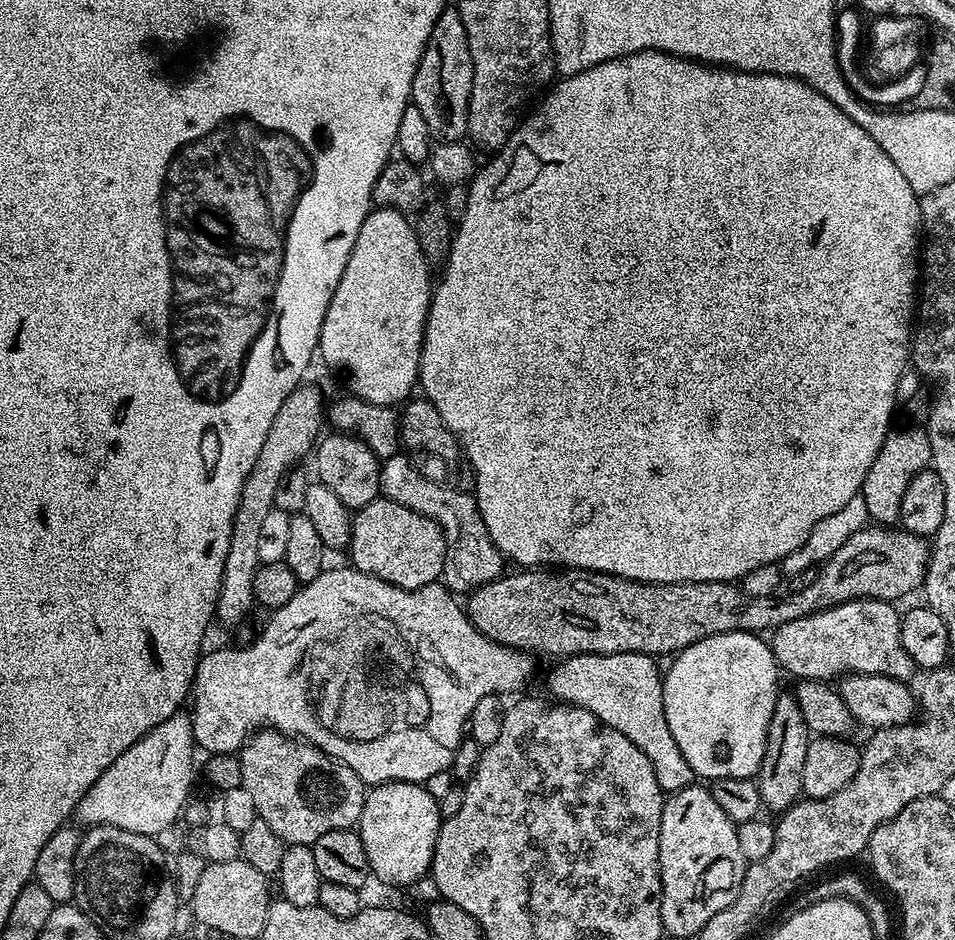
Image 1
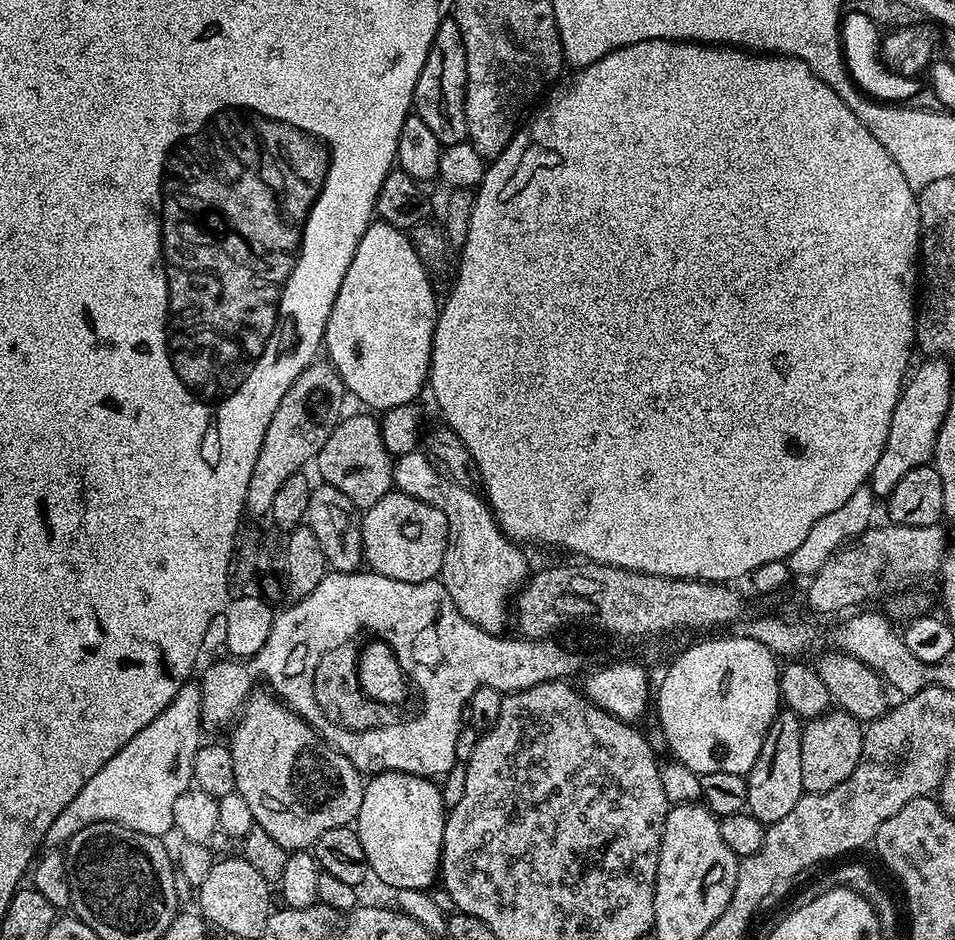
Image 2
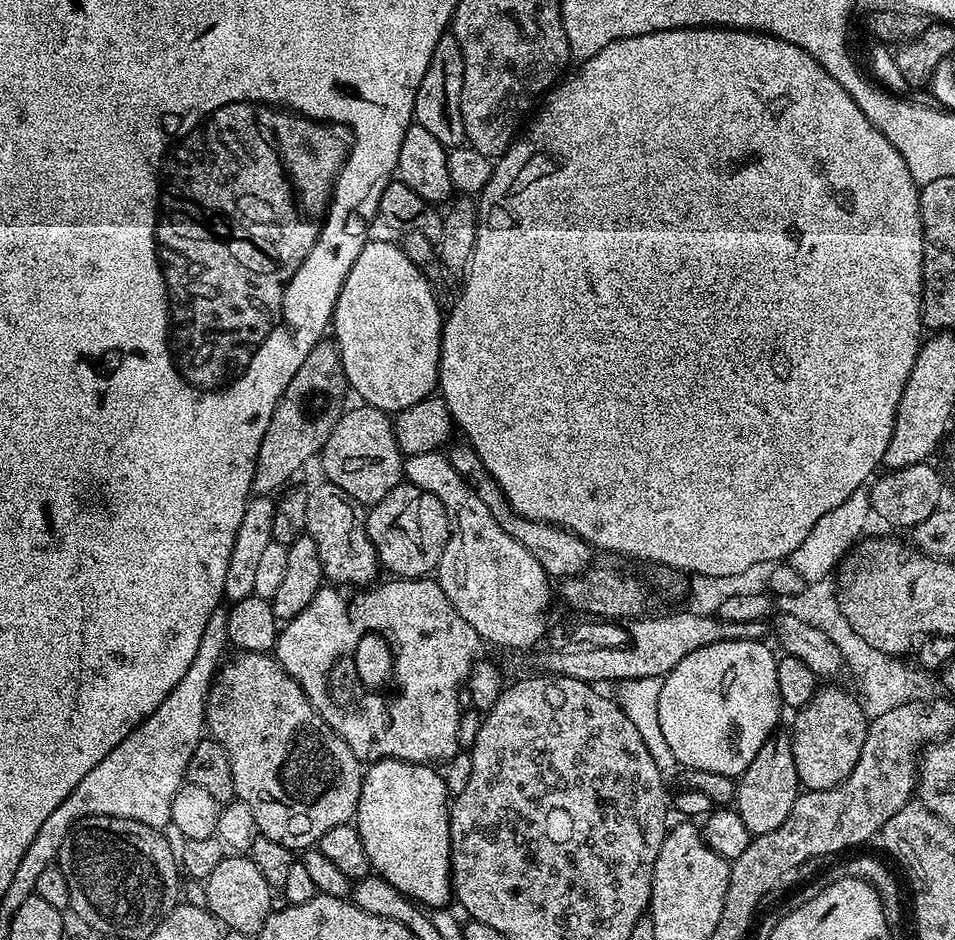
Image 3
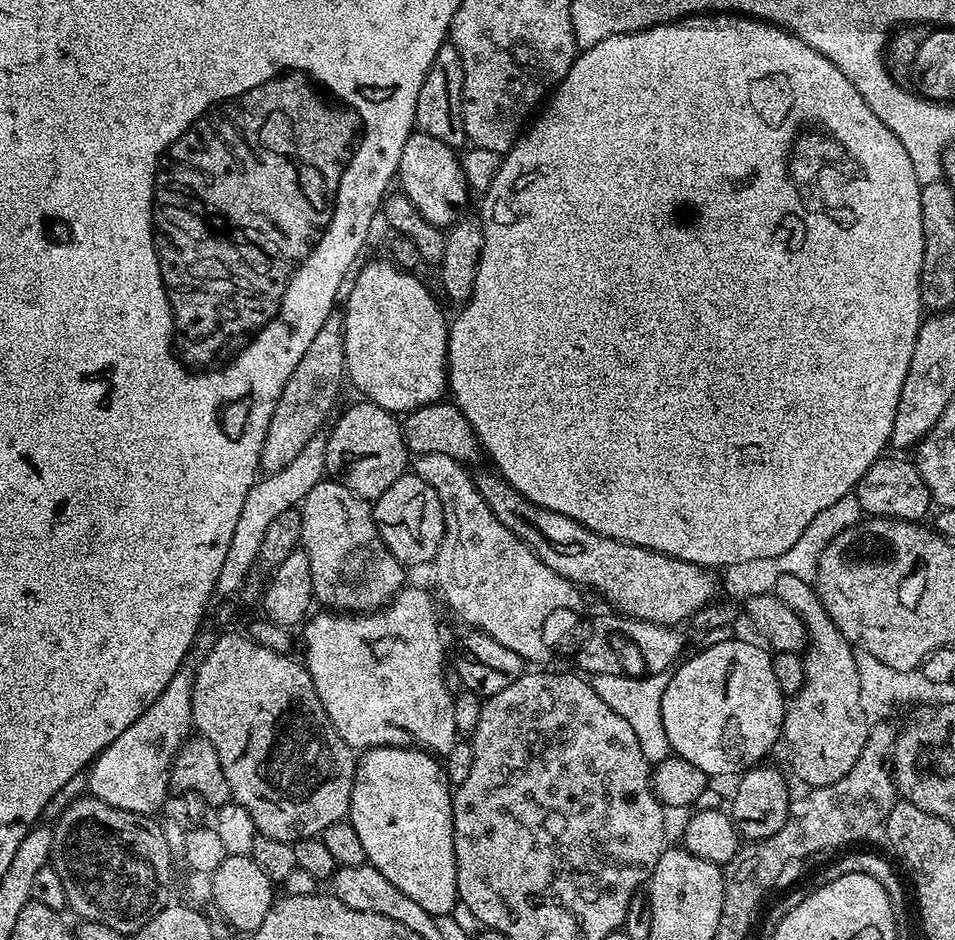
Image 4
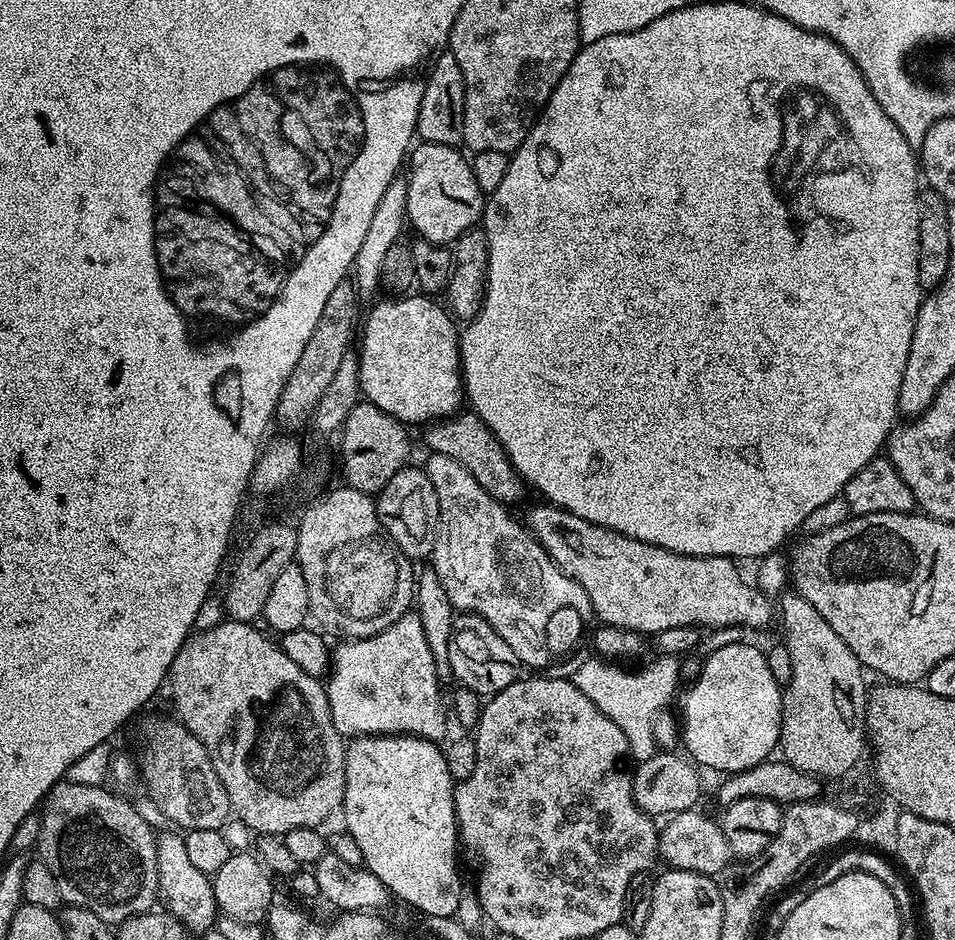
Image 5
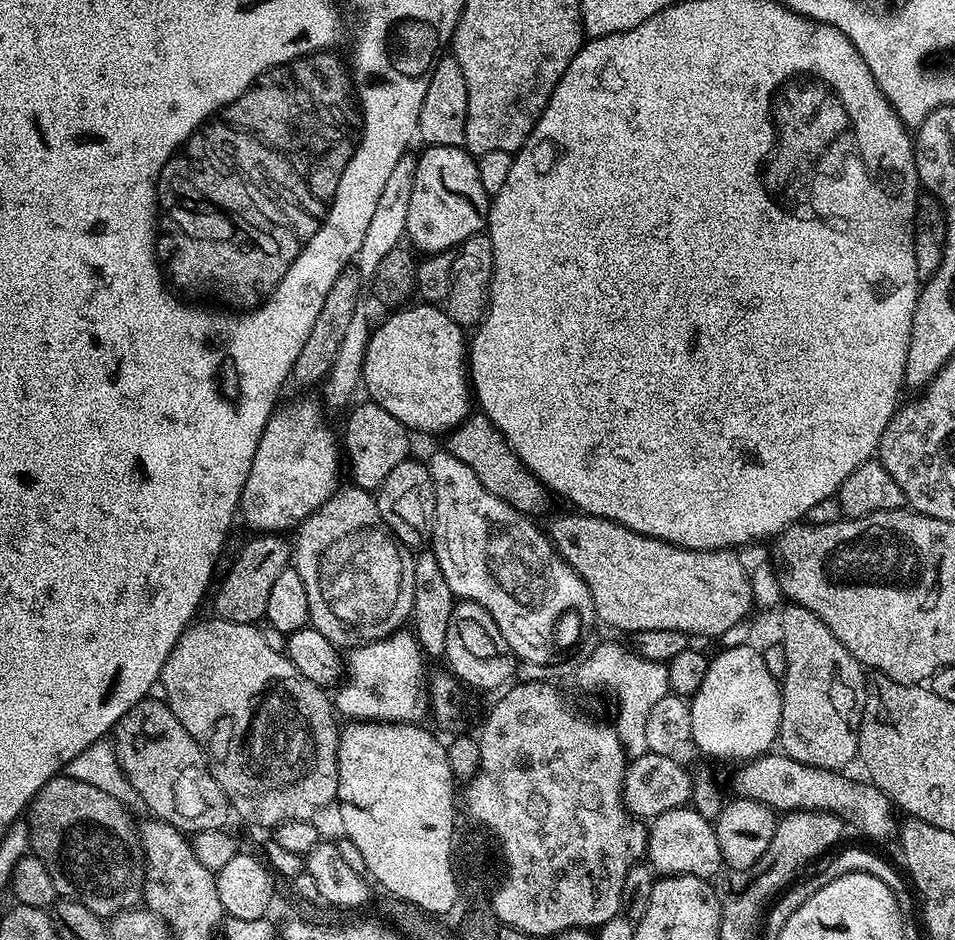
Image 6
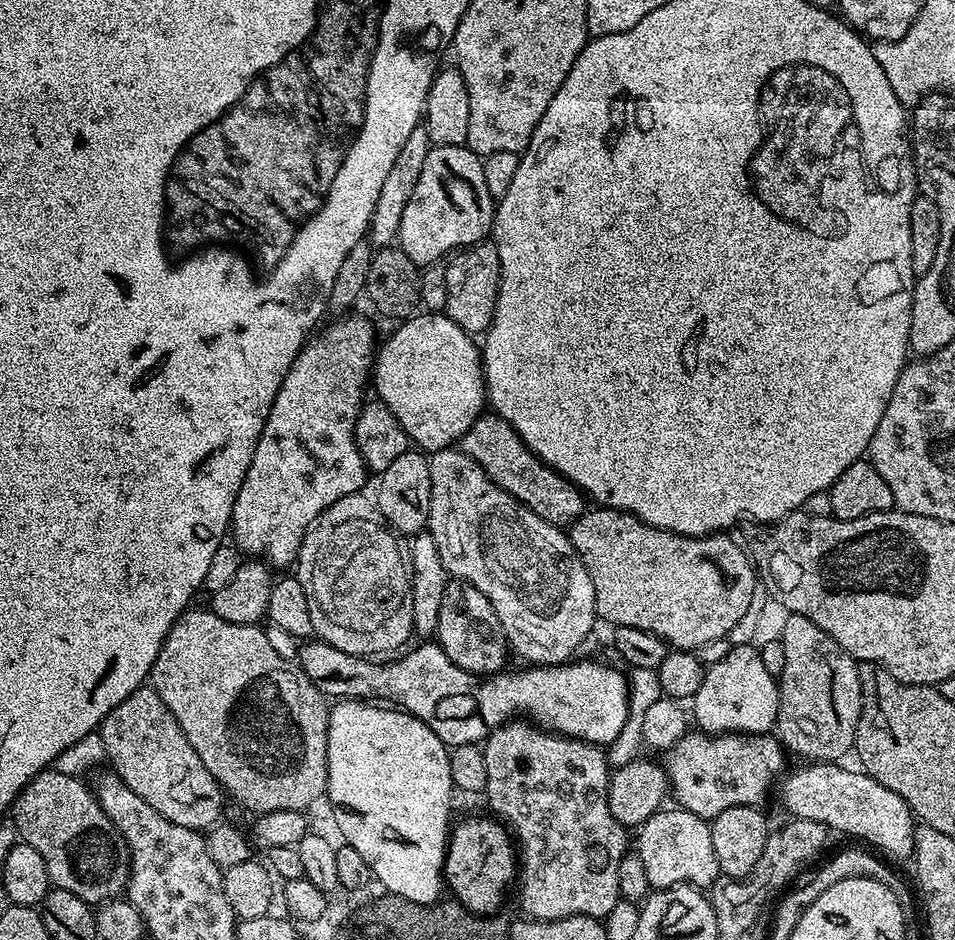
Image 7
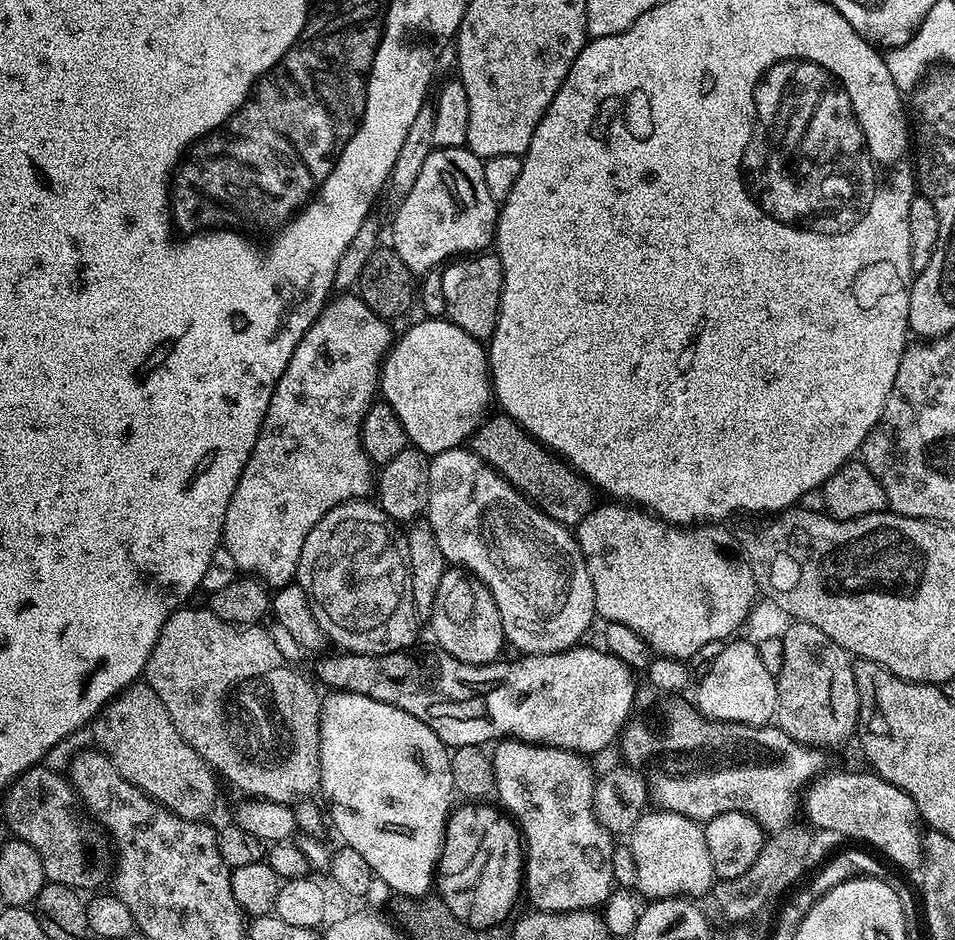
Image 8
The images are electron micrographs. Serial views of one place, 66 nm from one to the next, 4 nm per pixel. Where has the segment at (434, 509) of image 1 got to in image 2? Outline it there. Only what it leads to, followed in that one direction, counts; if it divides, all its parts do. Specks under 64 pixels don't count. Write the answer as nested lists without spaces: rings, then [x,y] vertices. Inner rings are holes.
[[[417,450],[410,454],[402,454],[395,457],[392,466],[392,482],[395,491],[410,494],[410,498],[418,498],[446,514],[448,523],[448,545],[444,555],[444,566],[442,569],[442,582],[454,598],[458,610],[474,626],[478,626],[487,632],[497,634],[503,633],[507,624],[510,624],[510,605],[514,597],[524,587],[529,575],[528,560],[523,556],[521,545],[513,542],[504,535],[500,525],[497,524],[491,508],[473,489],[464,488],[461,484],[455,484],[449,480],[447,475],[434,463],[431,456],[423,450]]]

